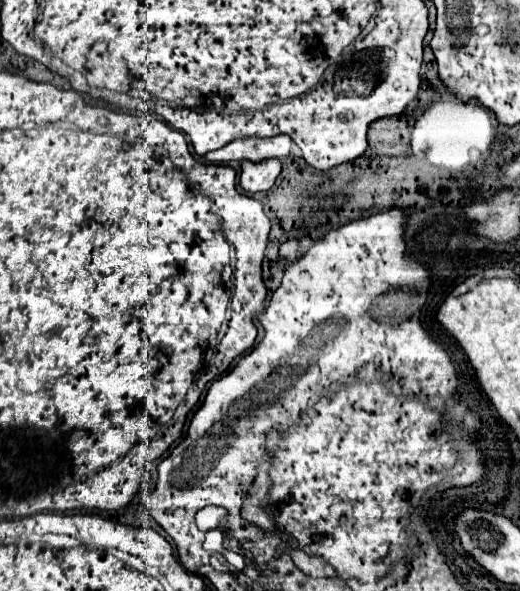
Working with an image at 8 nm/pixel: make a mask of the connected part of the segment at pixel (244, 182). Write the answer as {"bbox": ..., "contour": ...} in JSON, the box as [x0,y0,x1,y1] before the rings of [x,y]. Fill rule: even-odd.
{"bbox":[241,161,281,193],"contour":[[[251,161],[241,163],[241,189],[249,193],[269,191],[281,173],[281,161],[265,161],[265,165],[251,165]]]}

